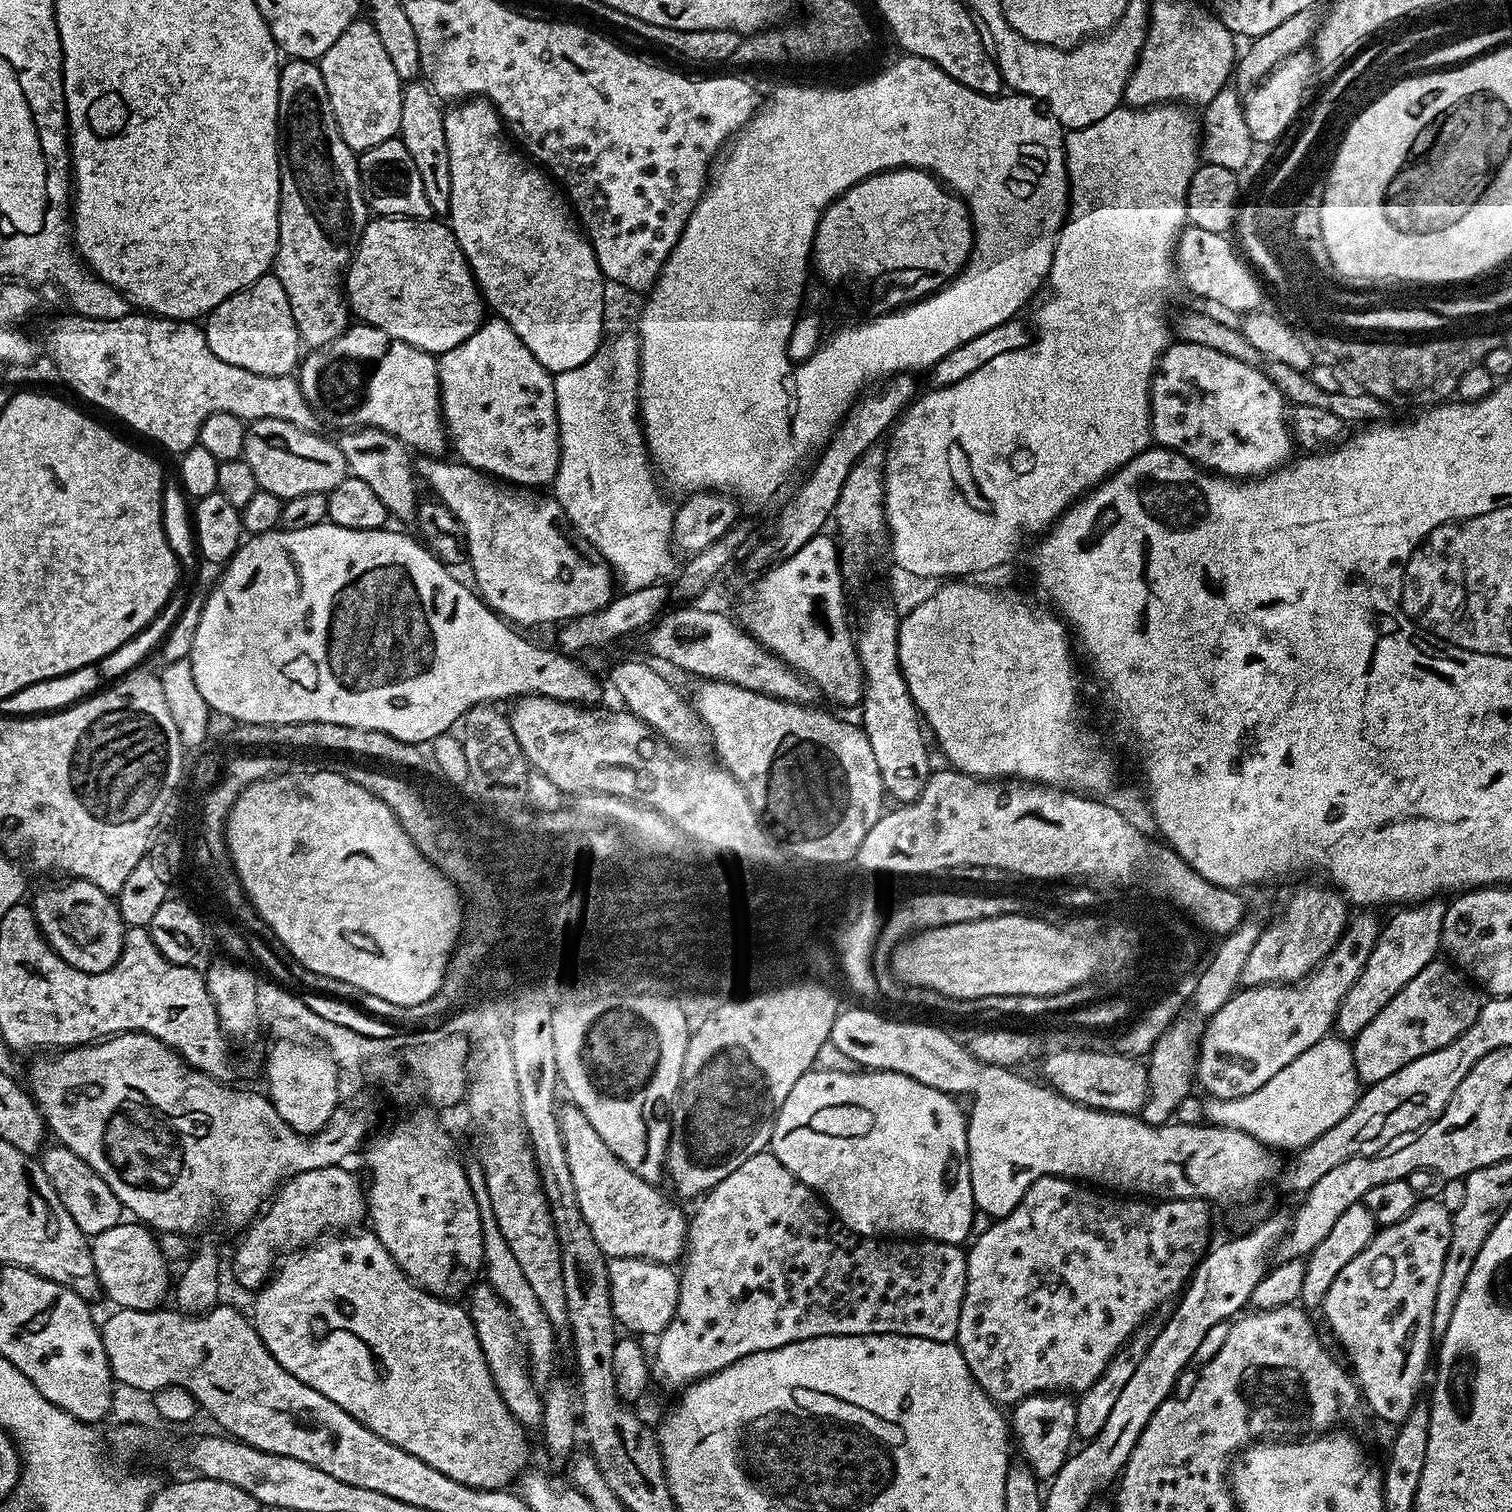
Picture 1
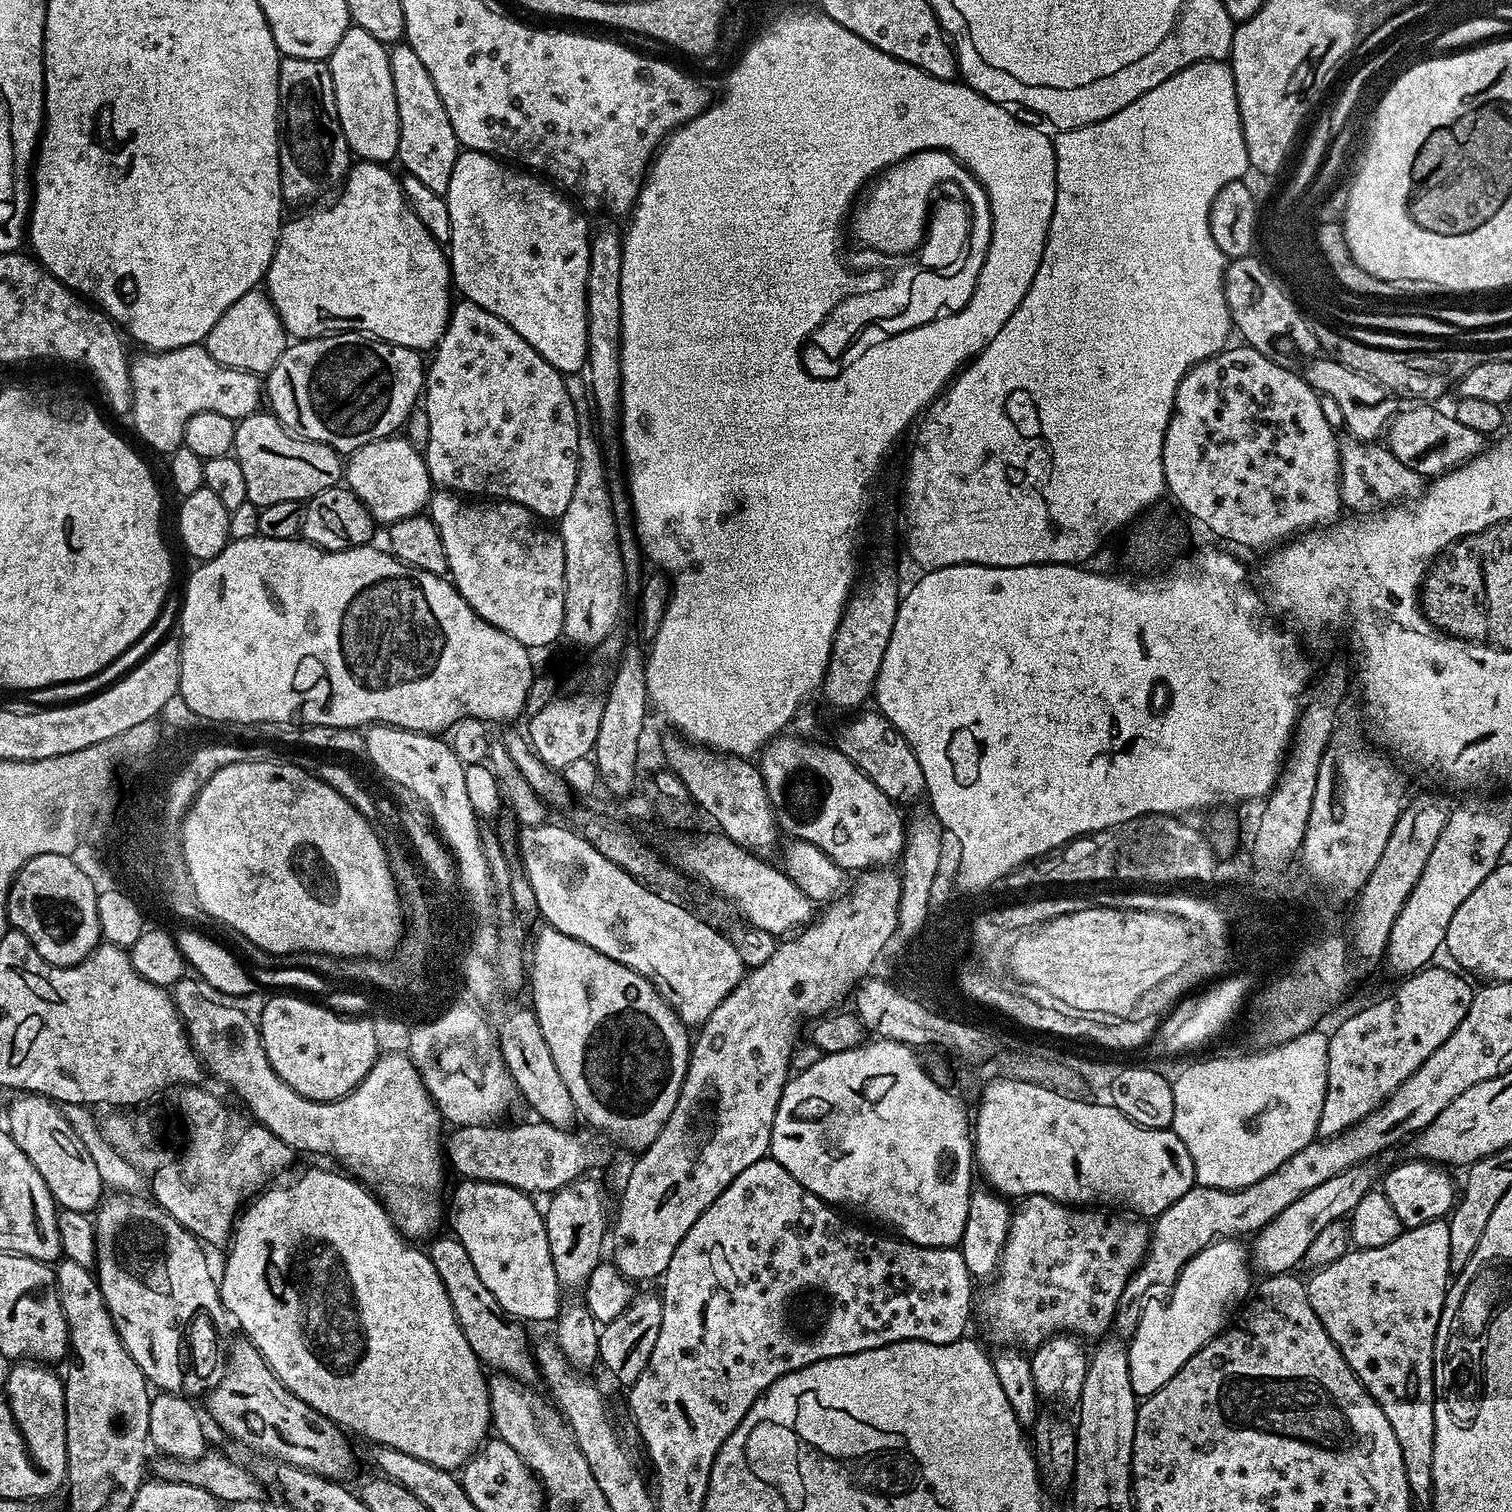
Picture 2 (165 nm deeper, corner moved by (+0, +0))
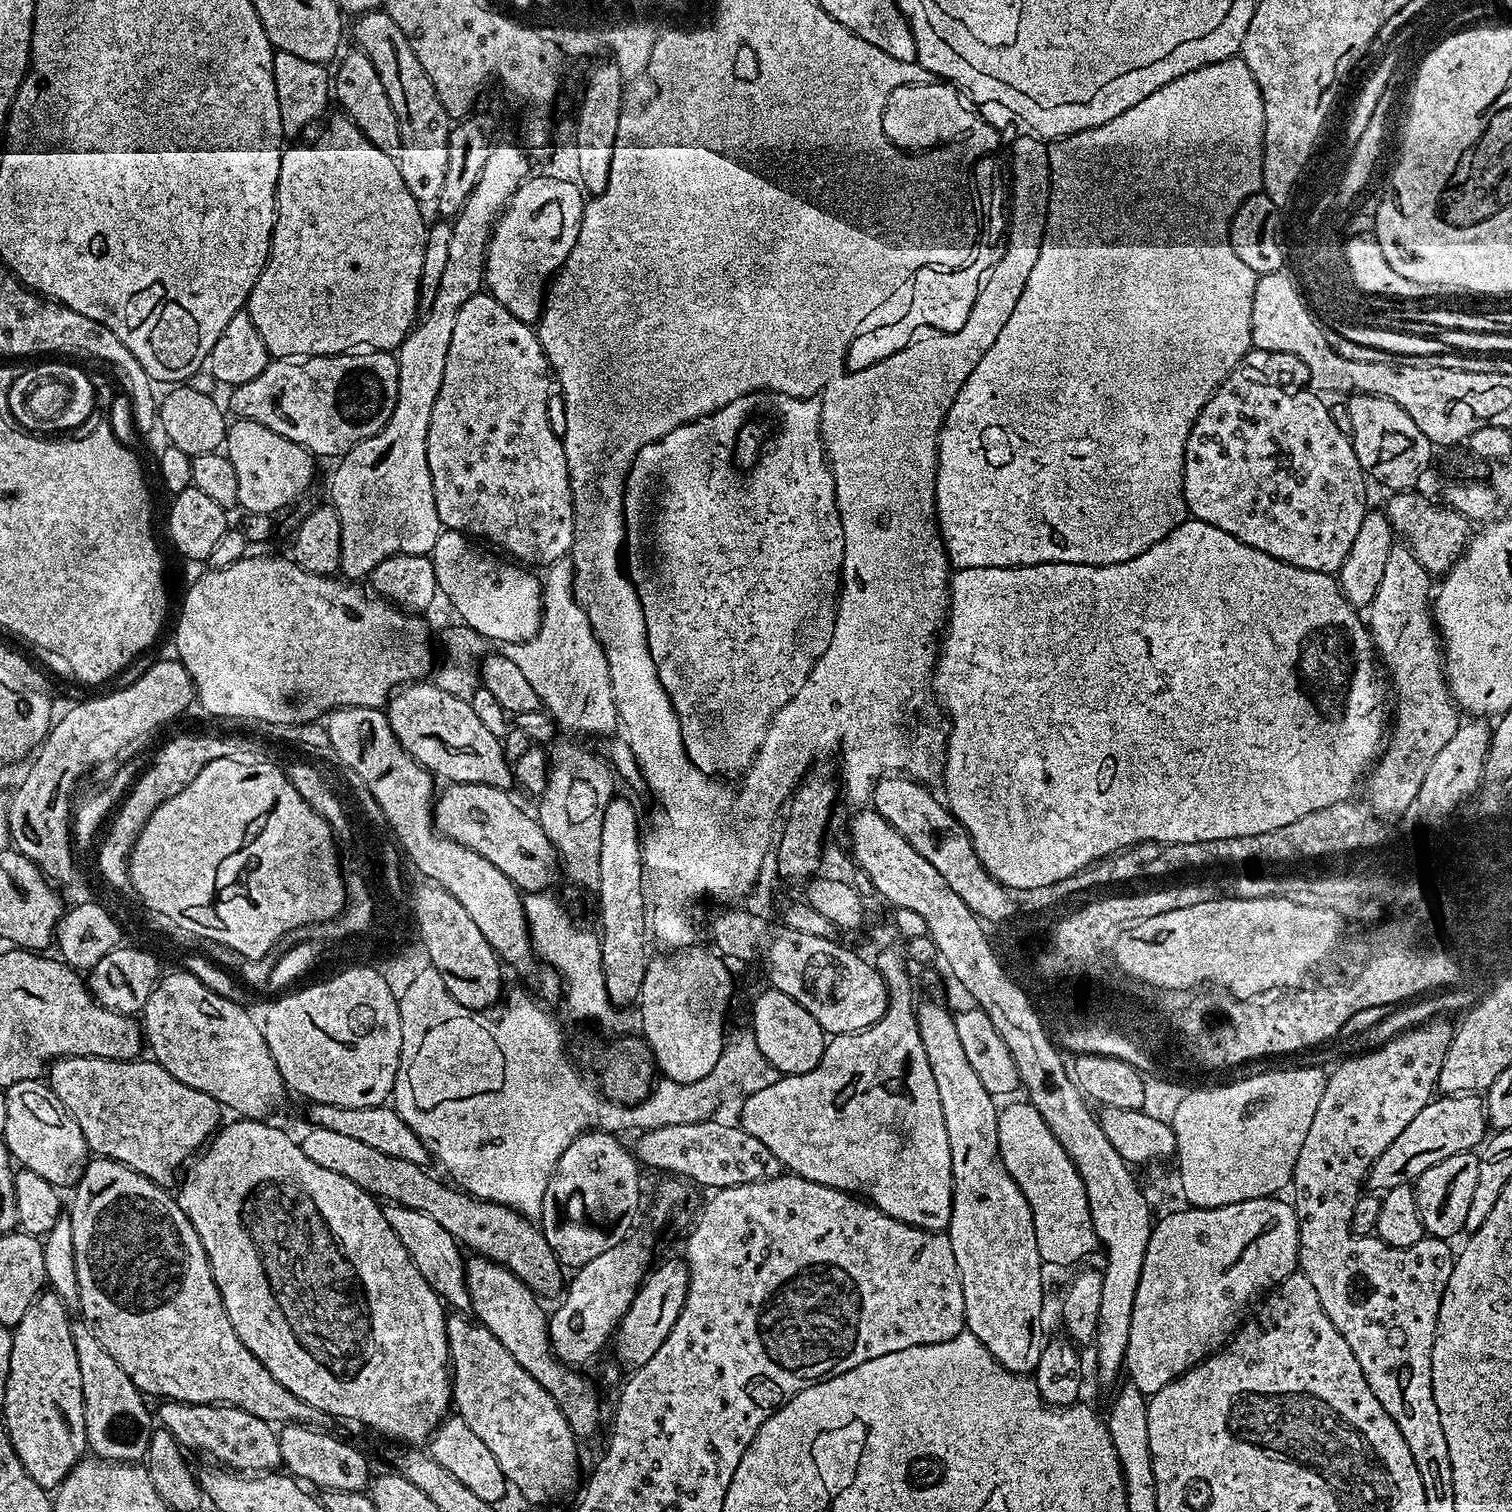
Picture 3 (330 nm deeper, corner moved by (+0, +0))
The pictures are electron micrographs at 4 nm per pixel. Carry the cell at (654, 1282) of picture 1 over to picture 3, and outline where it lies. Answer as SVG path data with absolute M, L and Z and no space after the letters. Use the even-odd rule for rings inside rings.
M315 1126L307 1130L309 1132L305 1134L304 1140L299 1141L299 1146L302 1154L310 1158L310 1162L323 1166L325 1170L334 1170L334 1174L342 1174L342 1178L350 1178L350 1182L371 1192L381 1201L410 1206L414 1210L430 1214L430 1218L446 1226L446 1230L450 1230L453 1238L459 1240L465 1249L473 1248L470 1250L475 1255L485 1256L508 1268L529 1290L541 1297L555 1297L565 1287L566 1276L560 1273L562 1265L559 1258L546 1242L543 1232L529 1217L513 1208L507 1208L505 1204L477 1200L475 1196L461 1192L443 1179L435 1180L427 1172L427 1167L394 1158L390 1154L382 1154L382 1150L374 1150L374 1146L366 1146L366 1142L357 1142L346 1134Z

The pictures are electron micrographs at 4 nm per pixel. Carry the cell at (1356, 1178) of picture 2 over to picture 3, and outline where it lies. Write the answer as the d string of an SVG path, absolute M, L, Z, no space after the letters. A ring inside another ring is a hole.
M1444 1094L1433 1098L1386 1150L1376 1153L1376 1160L1366 1170L1366 1184L1373 1193L1383 1194L1394 1186L1411 1185L1434 1162L1450 1154L1471 1152L1485 1139L1486 1104L1476 1094ZM1441 1099L1441 1100L1440 1100ZM1477 1143L1477 1144L1476 1144ZM1476 1144L1476 1145L1475 1145Z

